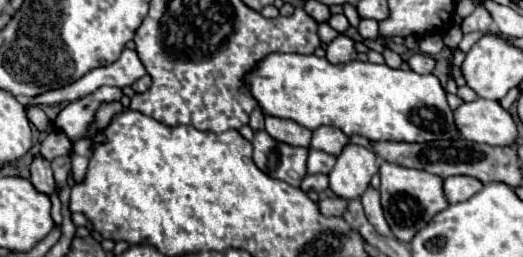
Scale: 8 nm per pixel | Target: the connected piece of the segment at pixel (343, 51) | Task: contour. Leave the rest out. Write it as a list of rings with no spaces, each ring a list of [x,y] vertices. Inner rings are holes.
[[[339,34],[329,46],[327,46],[327,60],[331,64],[341,64],[341,62],[351,62],[357,58],[357,50],[355,50],[355,40]]]

